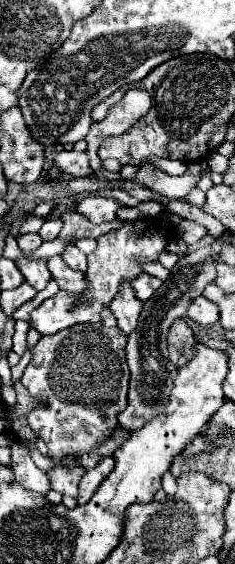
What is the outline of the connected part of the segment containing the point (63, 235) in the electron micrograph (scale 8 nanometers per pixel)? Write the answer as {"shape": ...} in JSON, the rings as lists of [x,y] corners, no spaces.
{"shape":[[[75,209],[71,211],[65,211],[61,215],[61,221],[63,221],[63,229],[59,233],[59,239],[65,243],[65,245],[75,245],[77,239],[83,239],[83,237],[99,237],[99,235],[105,235],[109,233],[111,229],[115,229],[117,221],[113,223],[103,223],[103,225],[95,225],[91,221],[87,221],[87,217],[83,217],[81,213],[73,213]]]}

